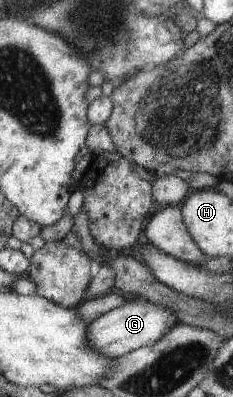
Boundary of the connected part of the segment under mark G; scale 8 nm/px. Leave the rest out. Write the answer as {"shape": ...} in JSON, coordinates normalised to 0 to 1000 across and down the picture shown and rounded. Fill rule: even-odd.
{"shape":[[[562,746],[545,748],[515,771],[391,806],[378,814],[386,816],[378,851],[412,884],[485,904],[682,856],[747,814],[755,814],[747,783],[725,783],[717,773],[670,771],[635,753],[609,756]]]}

